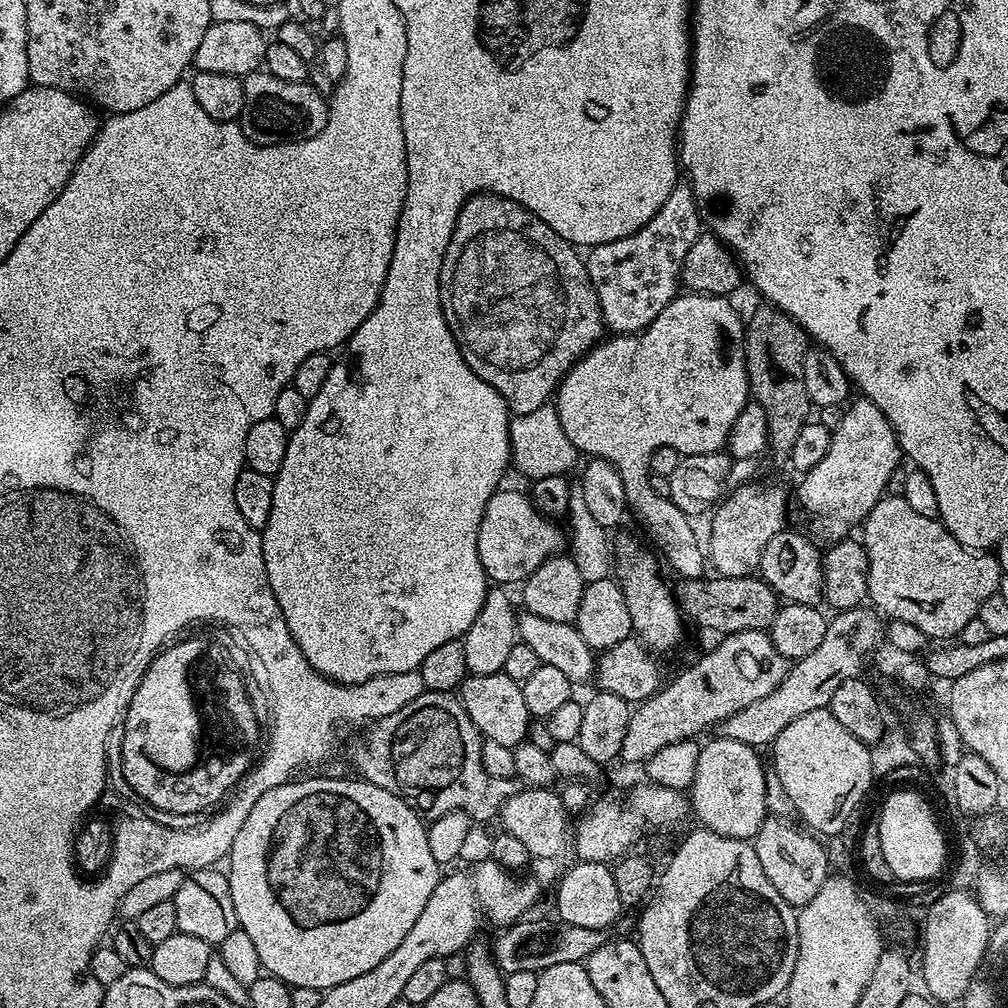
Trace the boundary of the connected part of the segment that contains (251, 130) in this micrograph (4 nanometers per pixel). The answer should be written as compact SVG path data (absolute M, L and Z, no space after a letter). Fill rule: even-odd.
M266 70L251 72L243 82L244 105L238 123L255 144L287 144L289 140L314 138L326 126L329 101L309 82L282 82Z

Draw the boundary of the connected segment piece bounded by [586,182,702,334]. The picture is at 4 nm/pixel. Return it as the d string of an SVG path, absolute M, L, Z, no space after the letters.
M678 182L670 190L670 198L633 236L599 244L587 253L586 263L590 282L598 294L605 329L612 334L640 332L681 291L680 271L686 253L702 234L700 208L692 193L692 185Z

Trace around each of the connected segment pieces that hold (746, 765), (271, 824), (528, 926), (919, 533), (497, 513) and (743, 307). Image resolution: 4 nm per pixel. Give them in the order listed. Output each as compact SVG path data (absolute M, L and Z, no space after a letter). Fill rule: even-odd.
M715 738L707 745L701 747L698 758L698 770L694 770L694 782L690 789L690 808L700 819L699 823L711 830L728 838L751 841L760 827L764 825L769 815L766 806L766 764L760 761L760 756L755 747L742 742Z
M353 778L353 780L300 780L293 779L291 782L278 786L274 790L270 790L262 796L254 804L254 810L250 810L250 818L246 818L246 822L242 824L242 830L238 830L238 838L234 838L234 846L232 851L226 857L226 875L230 882L230 898L236 900L236 923L242 929L246 930L246 934L250 934L250 939L254 942L254 947L258 950L258 958L260 959L261 969L269 976L276 976L282 982L286 982L292 988L298 986L314 986L321 990L327 990L338 986L342 982L350 982L350 978L358 978L361 974L366 974L366 970L374 970L374 966L378 966L378 962L382 962L382 958L386 958L386 954L390 954L402 942L402 938L406 938L406 934L410 934L410 926L414 926L414 922L418 922L418 918L422 914L422 909L426 907L426 902L430 902L430 894L434 894L434 886L438 886L442 875L442 866L434 860L430 854L430 843L427 841L428 829L425 821L422 819L421 813L412 808L403 800L394 794L390 794L390 790L382 790L382 786L374 786L367 780Z
M524 918L519 922L507 925L496 941L491 941L492 956L501 972L507 974L518 970L530 970L534 973L546 971L550 966L559 966L561 962L579 964L587 962L590 954L598 950L610 939L604 930L586 930L586 926L570 926L563 922L556 924L535 924L532 918Z
M885 495L870 510L870 514L862 525L862 531L864 531L862 543L868 555L868 600L871 607L887 617L888 620L901 620L902 622L910 622L910 626L918 626L918 630L922 630L922 634L926 634L933 641L948 642L959 637L962 626L966 626L966 622L979 617L982 602L986 602L986 598L997 595L1001 591L1000 575L1002 575L1002 569L1000 561L996 559L995 555L977 554L973 549L964 547L958 542L958 538L954 538L954 534L950 534L950 530L946 530L946 526L940 523L935 515L927 516L926 513L919 512L904 496Z
M497 489L486 504L482 523L478 528L478 556L489 581L500 586L522 584L538 566L563 551L566 536L555 521L541 515L527 493Z
M741 282L730 297L744 324L744 361L748 371L748 391L751 399L766 414L767 447L778 459L787 461L798 439L798 430L809 423L810 401L802 374L804 359L810 347L810 337L794 318L768 303L751 284Z

